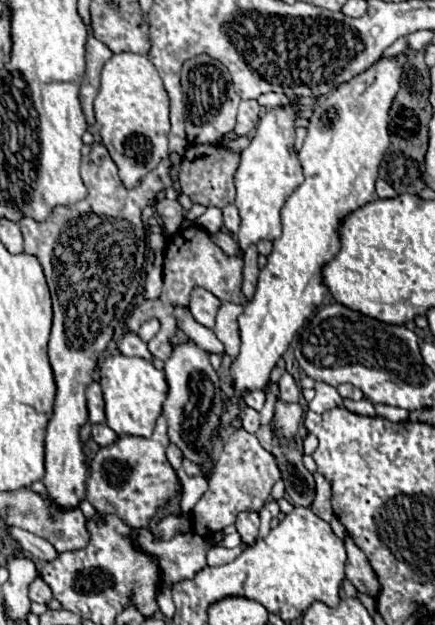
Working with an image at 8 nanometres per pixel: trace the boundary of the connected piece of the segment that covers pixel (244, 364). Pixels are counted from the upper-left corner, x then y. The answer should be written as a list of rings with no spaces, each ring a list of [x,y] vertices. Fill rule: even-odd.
[[[397,54],[389,58],[379,58],[373,66],[369,66],[361,76],[337,86],[329,96],[325,96],[321,108],[315,110],[315,116],[309,124],[309,134],[299,150],[299,162],[303,166],[305,182],[289,196],[283,206],[283,236],[273,242],[273,252],[267,258],[267,266],[259,274],[259,284],[255,296],[247,302],[243,314],[239,316],[239,334],[241,334],[241,352],[231,362],[231,378],[233,378],[233,396],[227,400],[225,412],[217,422],[217,436],[223,430],[231,428],[237,416],[241,414],[243,398],[247,390],[265,390],[269,384],[269,374],[289,348],[293,336],[303,326],[303,322],[313,314],[317,304],[323,302],[327,288],[321,282],[321,266],[327,264],[339,252],[339,222],[355,208],[377,198],[375,183],[378,178],[381,158],[389,148],[389,110],[399,92],[399,84],[403,78],[403,66],[407,64],[407,54]],[[333,108],[335,116],[323,122],[323,116]]]

